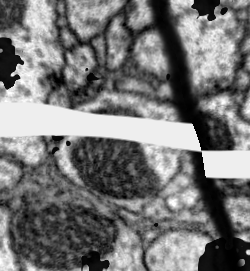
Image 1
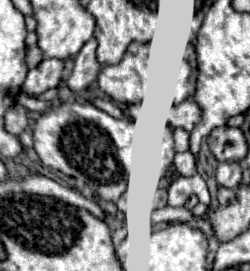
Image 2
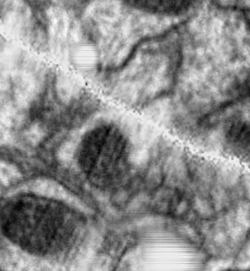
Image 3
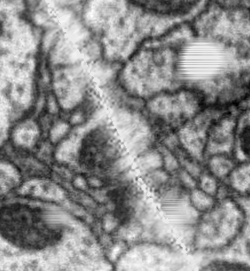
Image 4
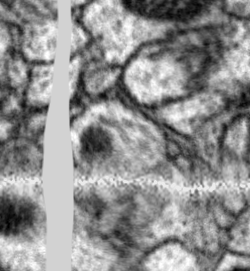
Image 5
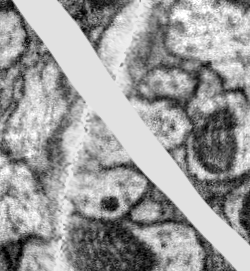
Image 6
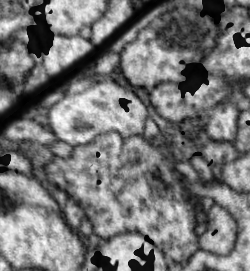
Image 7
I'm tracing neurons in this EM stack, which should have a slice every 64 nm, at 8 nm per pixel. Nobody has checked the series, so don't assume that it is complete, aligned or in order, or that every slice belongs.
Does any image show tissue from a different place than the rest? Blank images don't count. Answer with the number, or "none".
6

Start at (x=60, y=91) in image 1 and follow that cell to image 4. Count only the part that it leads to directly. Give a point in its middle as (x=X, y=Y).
(x=26, y=135)

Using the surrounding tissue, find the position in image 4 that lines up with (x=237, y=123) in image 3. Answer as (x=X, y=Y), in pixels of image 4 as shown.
(x=241, y=122)

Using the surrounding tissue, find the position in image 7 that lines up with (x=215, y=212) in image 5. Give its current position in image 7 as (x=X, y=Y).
(x=183, y=206)

